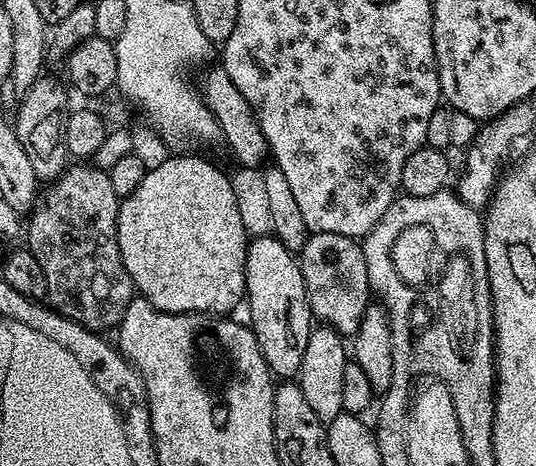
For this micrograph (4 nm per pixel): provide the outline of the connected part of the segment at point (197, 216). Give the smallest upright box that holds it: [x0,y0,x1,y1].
[117,156,249,316]

